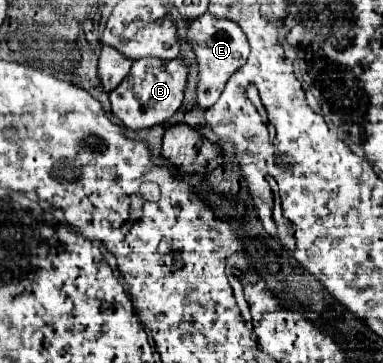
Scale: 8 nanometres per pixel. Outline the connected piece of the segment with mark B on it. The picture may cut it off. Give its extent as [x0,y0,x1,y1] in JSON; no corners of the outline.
[110,58,188,130]

